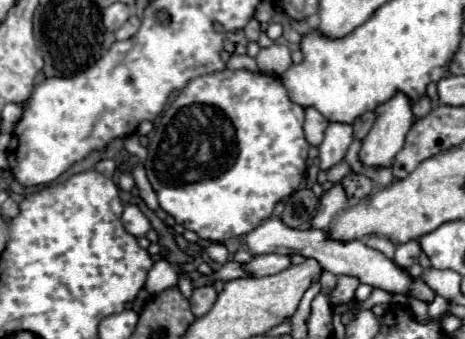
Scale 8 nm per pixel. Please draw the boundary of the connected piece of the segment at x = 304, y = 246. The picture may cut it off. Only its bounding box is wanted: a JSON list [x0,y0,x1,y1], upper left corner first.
[246,218,436,304]

